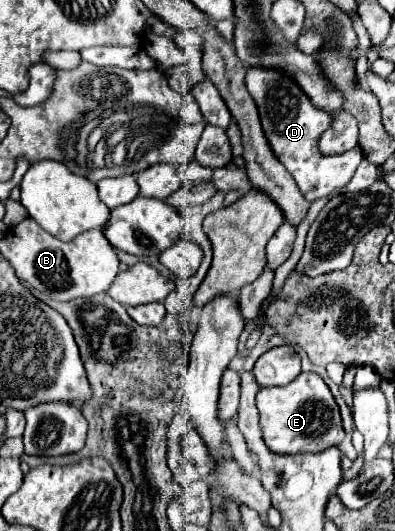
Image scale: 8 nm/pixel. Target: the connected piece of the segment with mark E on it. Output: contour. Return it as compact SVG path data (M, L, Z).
M300 373L284 387L260 387L256 393L256 407L260 411L264 443L274 453L320 453L344 439L338 405L328 385L316 373Z

